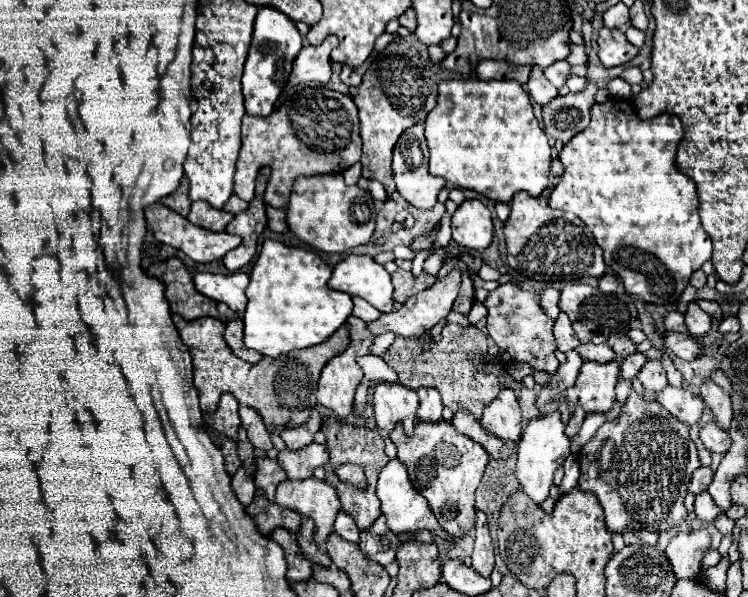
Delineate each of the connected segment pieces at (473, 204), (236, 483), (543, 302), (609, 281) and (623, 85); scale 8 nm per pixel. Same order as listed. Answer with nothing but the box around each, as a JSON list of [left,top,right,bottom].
[[452,200,494,250],[232,468,256,506],[540,288,560,320],[598,274,618,294],[608,78,630,98]]

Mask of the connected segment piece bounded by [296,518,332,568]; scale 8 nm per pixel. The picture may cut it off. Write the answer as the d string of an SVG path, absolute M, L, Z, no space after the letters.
M304 518L300 530L296 532L296 542L298 542L306 560L310 560L312 564L320 564L320 566L328 568L332 564L332 560L328 558L328 554L324 550L320 550L316 546L312 534L314 534L314 522L312 522L312 518Z

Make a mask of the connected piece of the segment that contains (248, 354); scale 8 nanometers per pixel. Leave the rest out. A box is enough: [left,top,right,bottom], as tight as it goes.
[224,318,262,364]

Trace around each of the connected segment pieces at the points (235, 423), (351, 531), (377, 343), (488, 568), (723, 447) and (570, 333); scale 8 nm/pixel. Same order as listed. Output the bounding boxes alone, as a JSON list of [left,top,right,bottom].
[[214,394,240,440],[334,510,360,544],[372,334,394,354],[472,512,494,578],[700,422,730,454],[554,312,580,352]]

